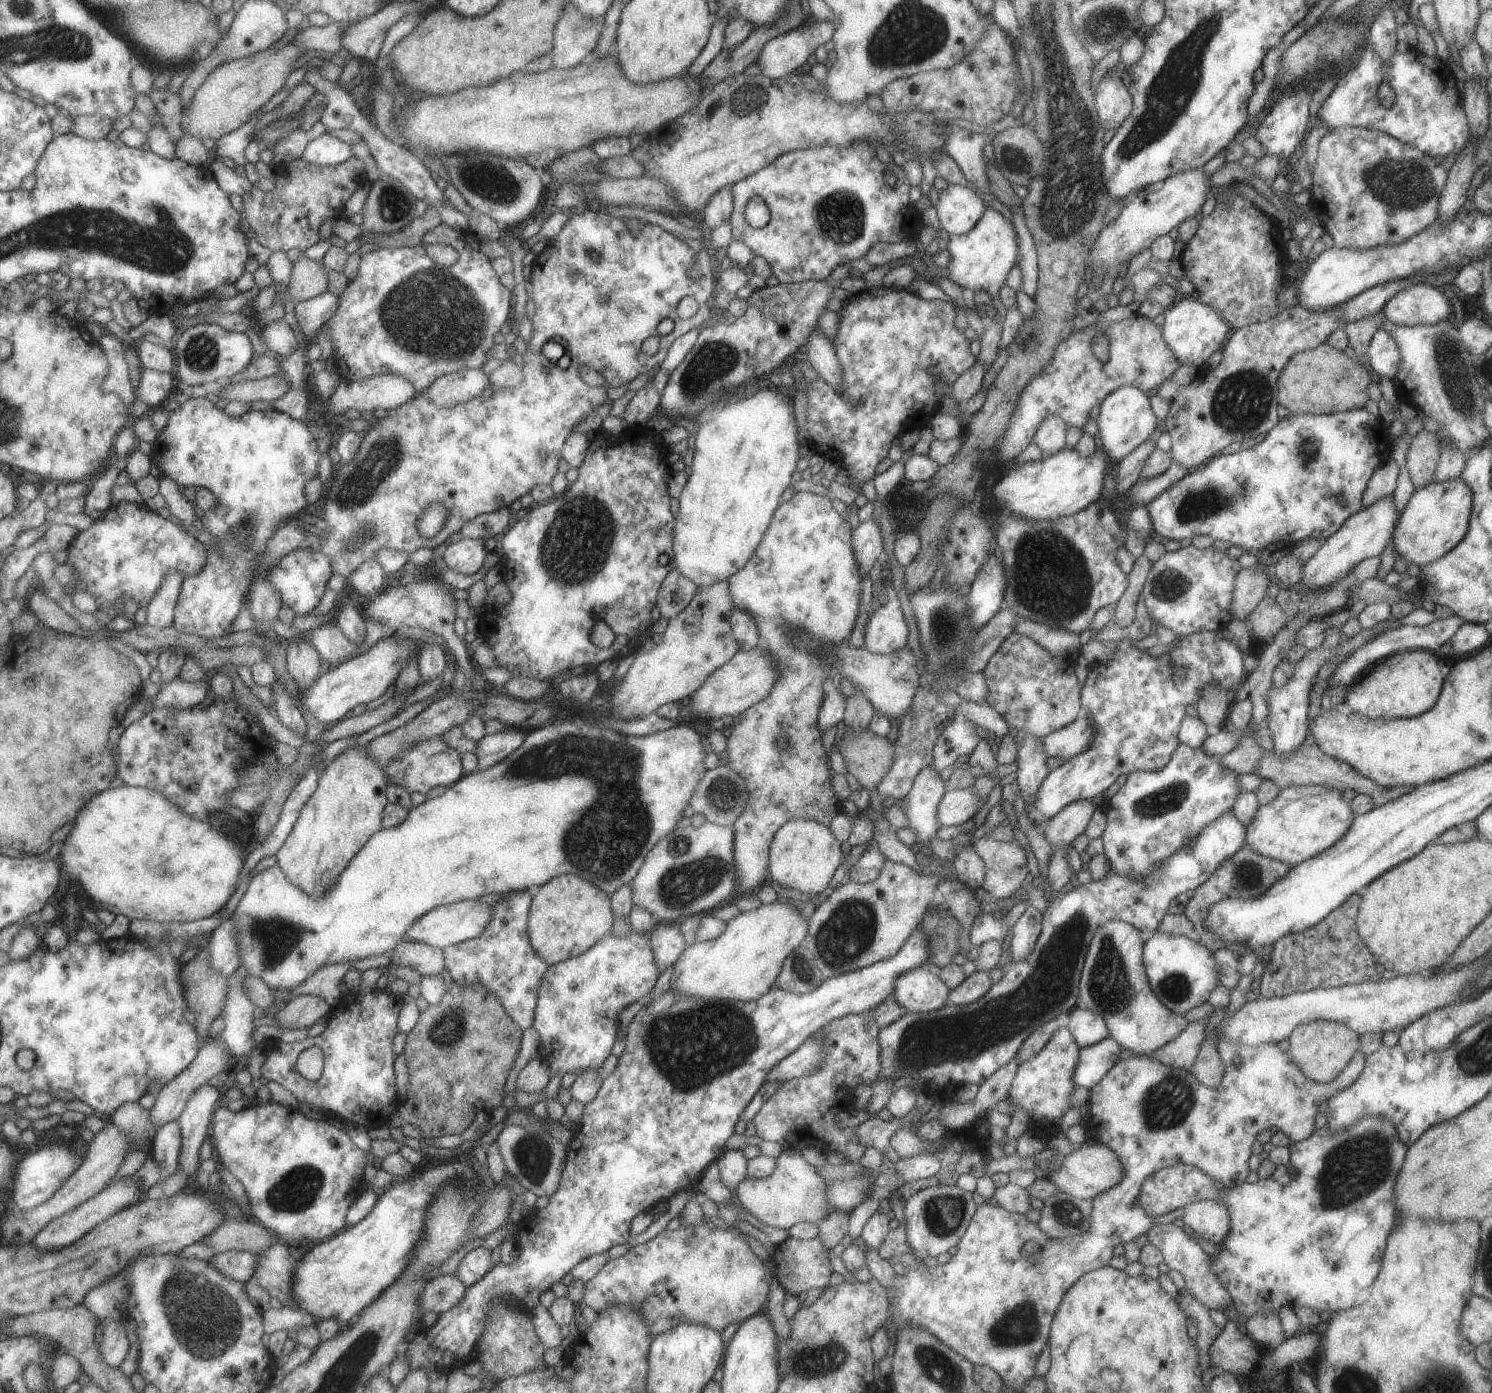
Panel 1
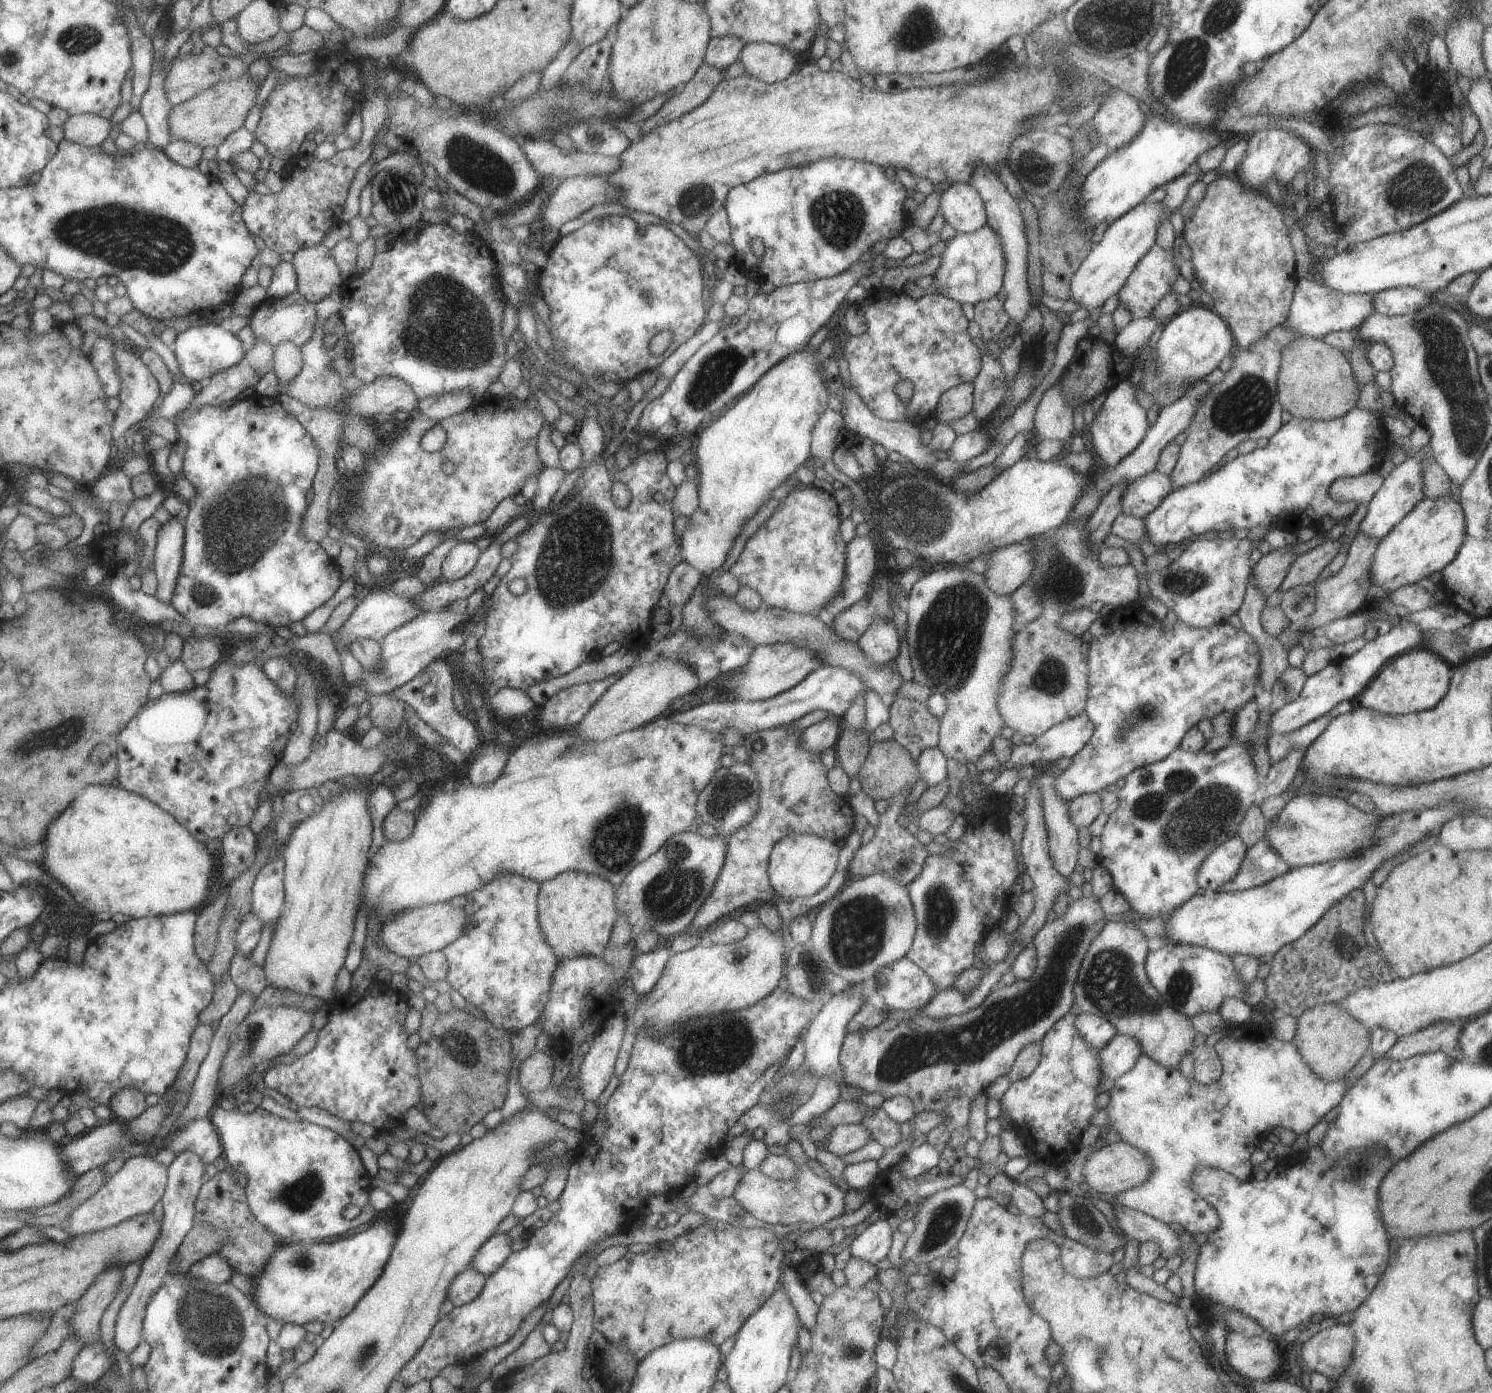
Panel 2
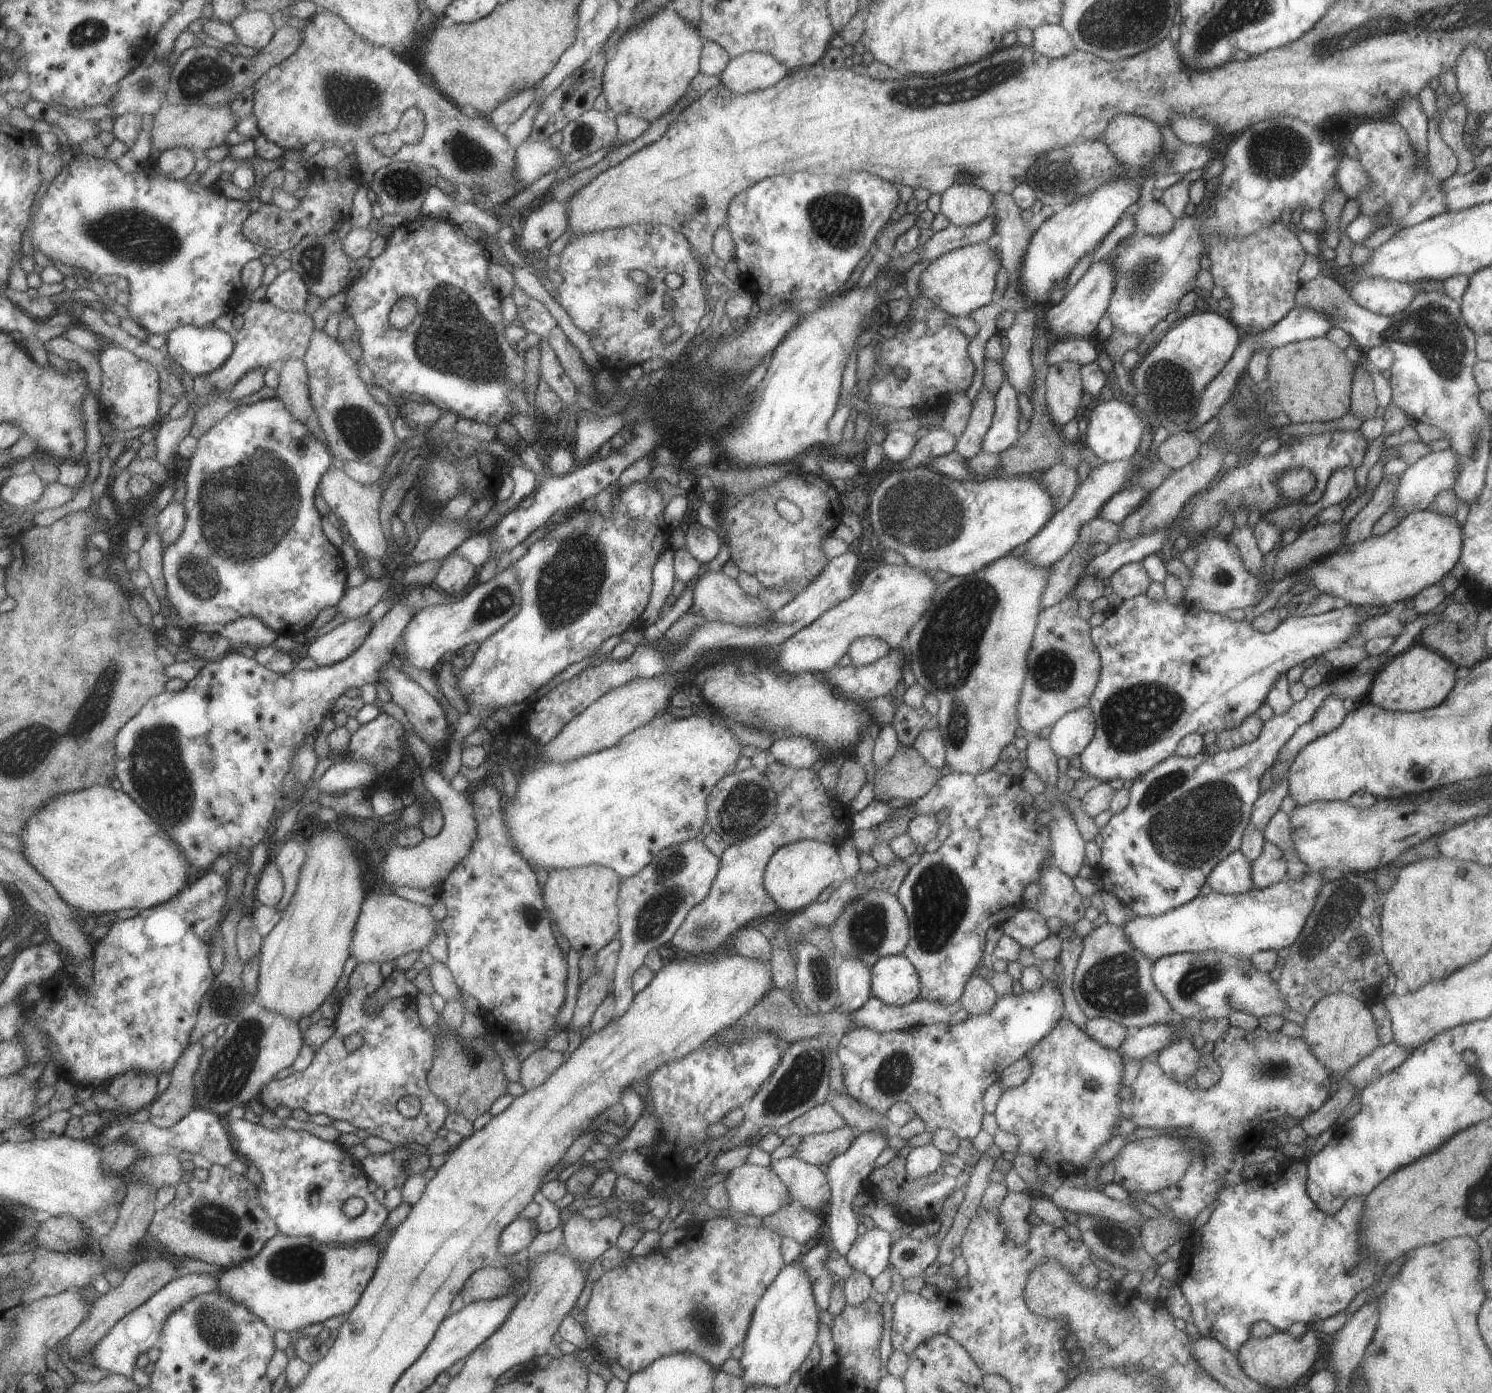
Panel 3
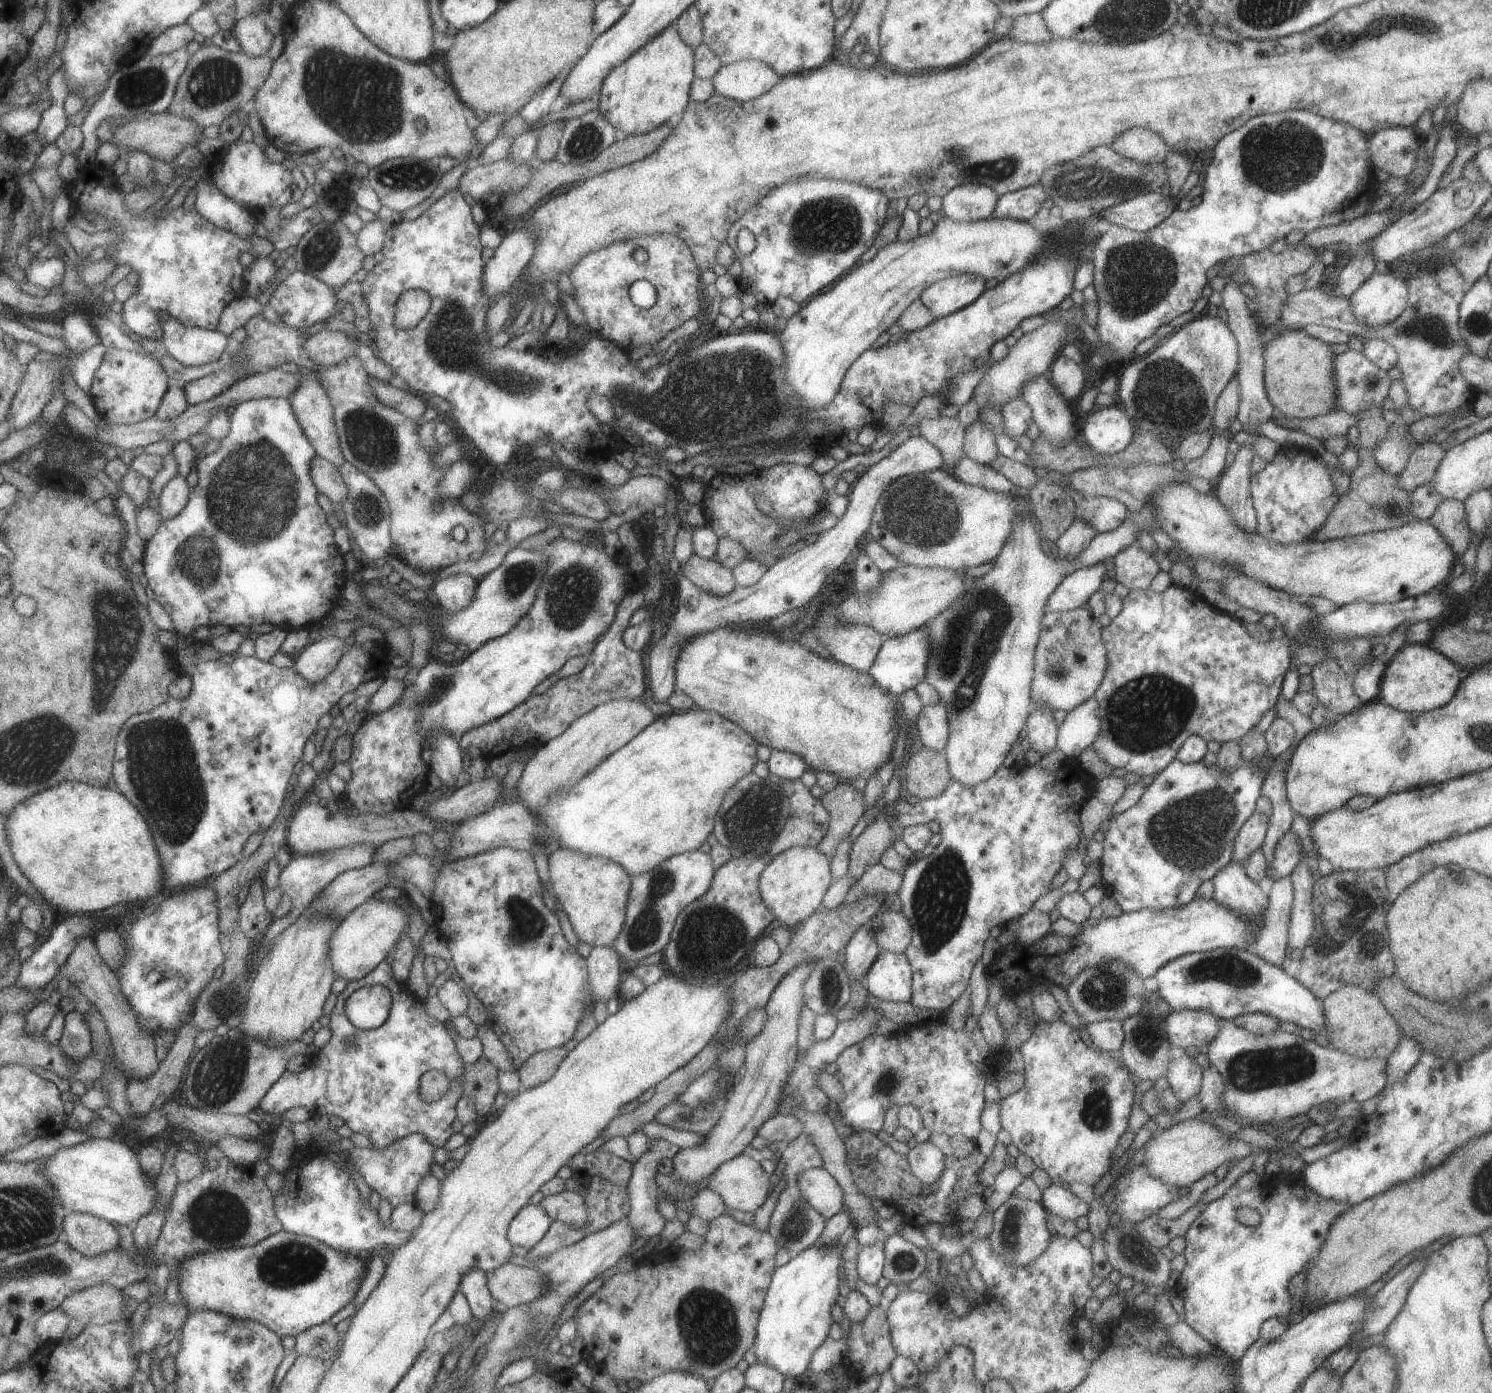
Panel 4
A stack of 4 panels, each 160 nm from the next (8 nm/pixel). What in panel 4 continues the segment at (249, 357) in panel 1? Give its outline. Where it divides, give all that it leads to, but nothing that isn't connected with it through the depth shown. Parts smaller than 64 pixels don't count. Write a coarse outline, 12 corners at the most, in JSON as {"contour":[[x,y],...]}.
{"contour":[[162,318],[167,352],[198,367],[234,341],[221,331]]}

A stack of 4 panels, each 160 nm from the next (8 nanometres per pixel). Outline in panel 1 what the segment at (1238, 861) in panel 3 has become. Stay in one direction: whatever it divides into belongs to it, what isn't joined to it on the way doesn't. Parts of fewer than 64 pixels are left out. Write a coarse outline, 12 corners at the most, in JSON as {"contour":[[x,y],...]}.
{"contour":[[1219,815],[1150,875],[1058,893],[1027,958],[966,1005],[879,1027],[876,1081],[979,1086],[1077,1006],[1104,922],[1156,931],[1245,844]]}

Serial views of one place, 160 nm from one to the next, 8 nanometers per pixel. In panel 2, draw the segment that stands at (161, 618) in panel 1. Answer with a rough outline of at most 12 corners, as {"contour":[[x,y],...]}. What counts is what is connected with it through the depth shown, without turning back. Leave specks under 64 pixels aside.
{"contour":[[186,520],[158,534],[157,596],[171,604],[184,561]]}

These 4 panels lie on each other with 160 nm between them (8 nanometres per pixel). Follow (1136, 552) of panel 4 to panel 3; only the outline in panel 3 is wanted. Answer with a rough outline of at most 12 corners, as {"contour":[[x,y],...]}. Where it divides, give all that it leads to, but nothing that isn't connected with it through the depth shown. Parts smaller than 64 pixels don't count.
{"contour":[[1140,561],[1107,579],[1123,599],[1145,594],[1151,580]]}

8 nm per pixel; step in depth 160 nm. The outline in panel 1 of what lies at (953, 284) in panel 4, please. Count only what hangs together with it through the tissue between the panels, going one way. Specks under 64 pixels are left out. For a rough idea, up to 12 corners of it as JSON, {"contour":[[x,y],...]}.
{"contour":[[986,208],[949,235],[946,277],[990,294],[1018,260],[1016,232]]}

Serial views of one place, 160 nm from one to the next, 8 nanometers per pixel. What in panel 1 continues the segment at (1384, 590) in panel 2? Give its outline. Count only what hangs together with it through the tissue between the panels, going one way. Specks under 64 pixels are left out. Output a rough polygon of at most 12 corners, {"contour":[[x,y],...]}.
{"contour":[[1461,478],[1414,489],[1392,532],[1395,556],[1421,567],[1468,531]]}

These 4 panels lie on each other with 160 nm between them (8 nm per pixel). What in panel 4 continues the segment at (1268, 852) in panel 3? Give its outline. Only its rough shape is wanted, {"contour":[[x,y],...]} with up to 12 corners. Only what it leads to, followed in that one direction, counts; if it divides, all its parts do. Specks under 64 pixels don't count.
{"contour":[[1287,831],[1275,845],[1266,876],[1287,877],[1302,858],[1301,841]]}

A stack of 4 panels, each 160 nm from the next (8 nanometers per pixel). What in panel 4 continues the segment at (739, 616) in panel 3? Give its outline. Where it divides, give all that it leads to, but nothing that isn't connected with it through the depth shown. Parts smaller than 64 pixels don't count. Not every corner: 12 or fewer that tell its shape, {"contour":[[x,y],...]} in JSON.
{"contour":[[695,553],[679,565],[685,578],[708,593],[737,585],[731,569]]}

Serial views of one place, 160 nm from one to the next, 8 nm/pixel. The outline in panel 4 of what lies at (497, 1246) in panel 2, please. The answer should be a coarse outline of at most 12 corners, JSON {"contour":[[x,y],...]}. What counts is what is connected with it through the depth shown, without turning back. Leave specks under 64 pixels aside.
{"contour":[[538,1203],[511,1219],[506,1239],[530,1249],[553,1222]]}

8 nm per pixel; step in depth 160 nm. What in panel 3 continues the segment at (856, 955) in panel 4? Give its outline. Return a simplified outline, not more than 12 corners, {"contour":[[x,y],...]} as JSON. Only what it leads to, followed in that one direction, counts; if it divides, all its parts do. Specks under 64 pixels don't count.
{"contour":[[839,958],[836,1010],[849,1014],[871,996],[870,968]]}

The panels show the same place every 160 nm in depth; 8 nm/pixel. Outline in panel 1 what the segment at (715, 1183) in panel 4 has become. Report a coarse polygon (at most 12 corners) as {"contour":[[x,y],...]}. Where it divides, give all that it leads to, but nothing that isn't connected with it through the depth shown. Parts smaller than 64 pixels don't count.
{"contour":[[782,1149],[764,1179],[745,1177],[739,1206],[788,1230],[828,1211],[826,1184]]}

